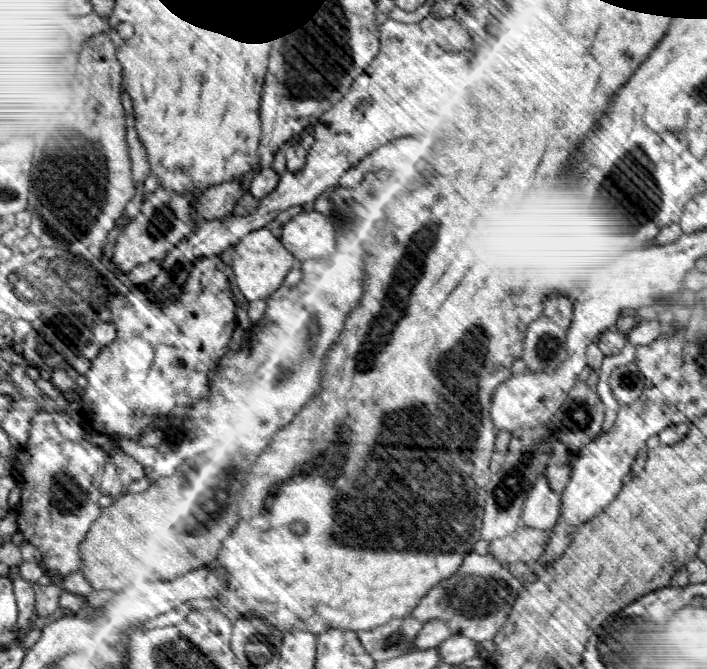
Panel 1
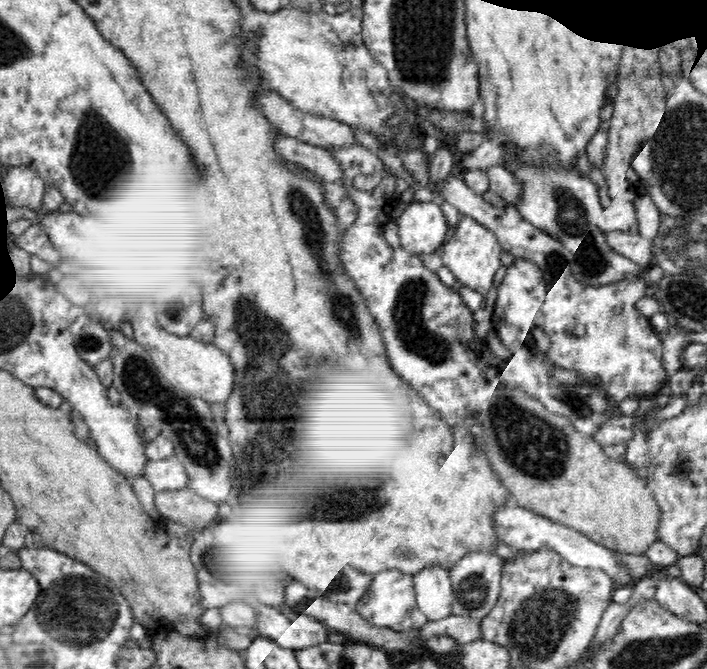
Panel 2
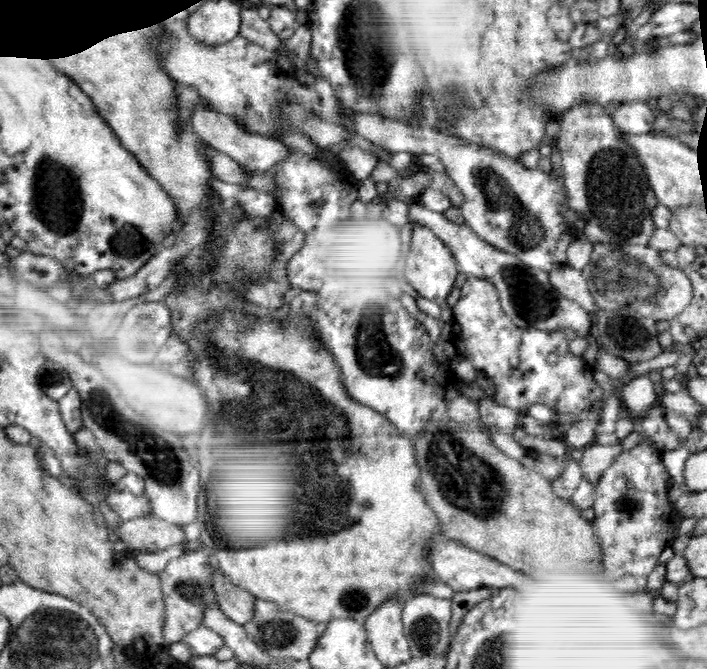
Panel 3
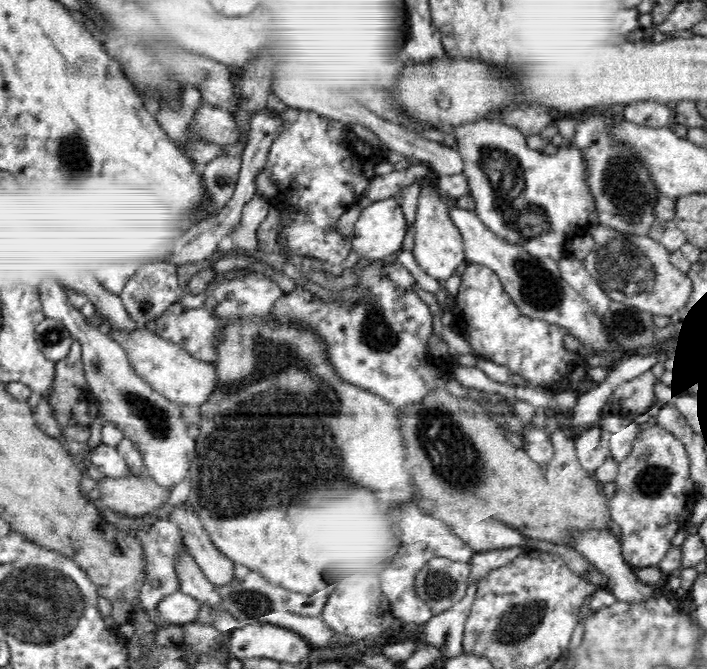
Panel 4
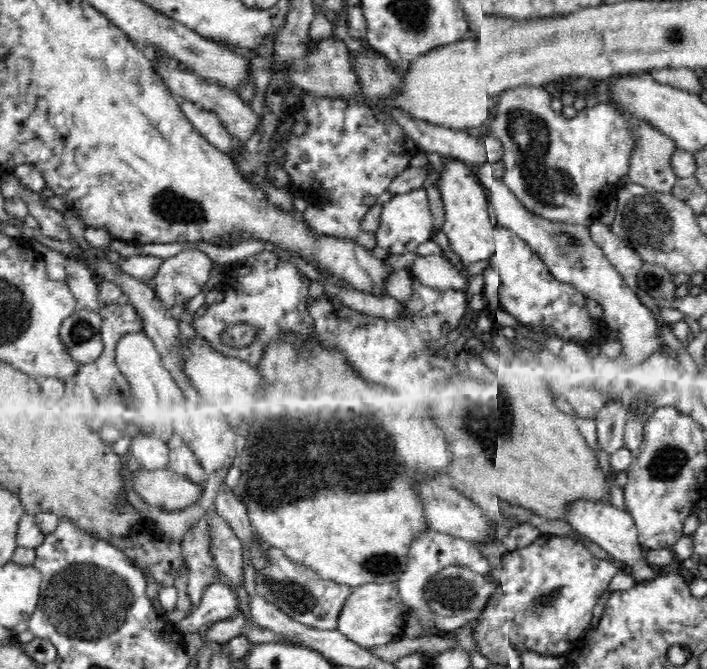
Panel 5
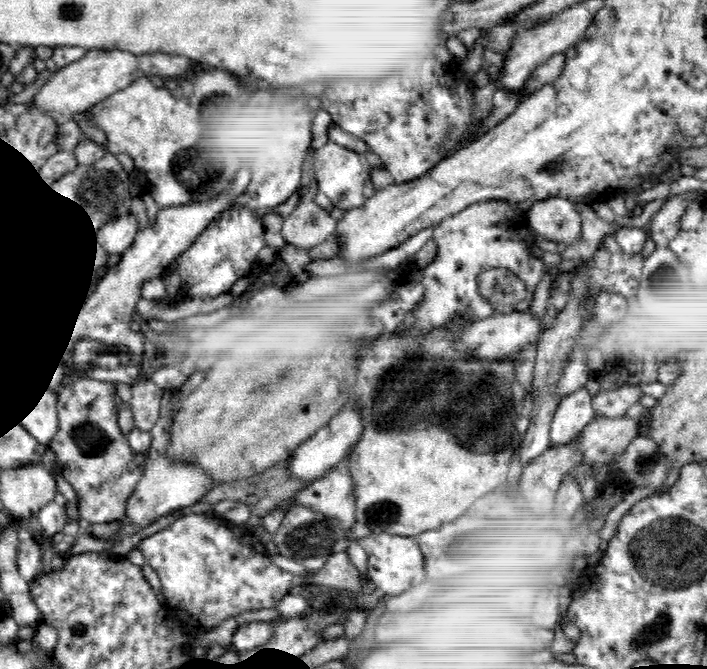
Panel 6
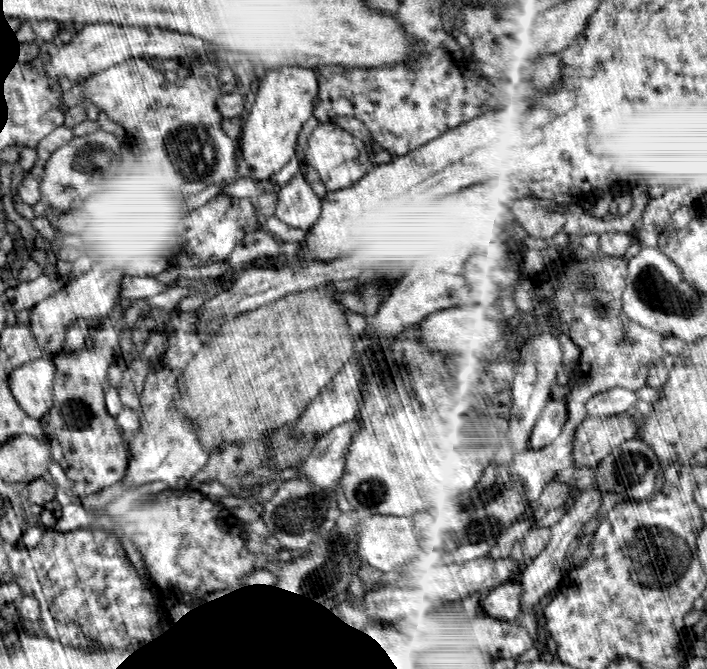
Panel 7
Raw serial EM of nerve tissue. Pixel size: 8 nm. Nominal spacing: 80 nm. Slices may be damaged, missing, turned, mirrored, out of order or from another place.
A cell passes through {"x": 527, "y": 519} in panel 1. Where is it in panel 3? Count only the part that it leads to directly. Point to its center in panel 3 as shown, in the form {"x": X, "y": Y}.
{"x": 128, "y": 507}

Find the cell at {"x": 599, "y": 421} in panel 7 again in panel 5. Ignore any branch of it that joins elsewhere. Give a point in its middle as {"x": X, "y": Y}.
{"x": 164, "y": 488}

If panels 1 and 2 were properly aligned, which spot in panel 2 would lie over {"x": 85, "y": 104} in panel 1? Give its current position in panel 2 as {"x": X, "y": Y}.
{"x": 653, "y": 105}

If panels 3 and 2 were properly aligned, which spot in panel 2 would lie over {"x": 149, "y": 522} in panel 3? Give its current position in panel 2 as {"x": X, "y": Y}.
{"x": 178, "y": 490}

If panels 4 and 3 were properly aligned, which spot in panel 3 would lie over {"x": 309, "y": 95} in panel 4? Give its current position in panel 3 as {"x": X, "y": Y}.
{"x": 292, "y": 120}

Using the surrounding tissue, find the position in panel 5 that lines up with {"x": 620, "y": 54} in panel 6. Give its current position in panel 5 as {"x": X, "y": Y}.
{"x": 124, "y": 101}

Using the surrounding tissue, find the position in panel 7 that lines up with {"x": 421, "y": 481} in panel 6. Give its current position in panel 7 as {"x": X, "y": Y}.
{"x": 408, "y": 463}

